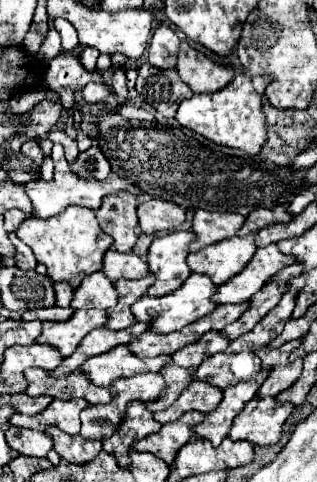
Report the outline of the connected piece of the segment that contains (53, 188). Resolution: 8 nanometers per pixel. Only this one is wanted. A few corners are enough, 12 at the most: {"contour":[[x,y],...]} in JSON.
{"contour":[[53,144],[54,178],[27,184],[35,216],[51,218],[67,206],[91,210],[105,196],[143,194],[125,178],[77,176],[61,144]]}

